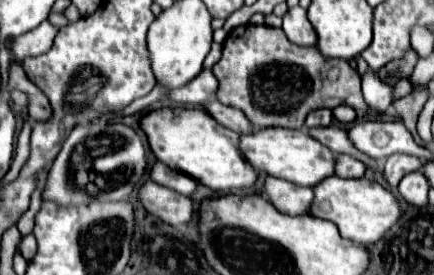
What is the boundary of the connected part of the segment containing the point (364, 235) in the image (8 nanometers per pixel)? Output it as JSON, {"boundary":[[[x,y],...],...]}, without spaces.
{"boundary":[[[329,176],[321,180],[321,184],[313,186],[313,192],[315,192],[313,212],[309,214],[315,218],[333,222],[343,238],[349,238],[351,242],[357,242],[363,246],[369,246],[381,240],[383,234],[403,216],[403,210],[397,198],[389,190],[385,190],[381,184],[371,182],[367,178],[345,180],[339,176]]]}

